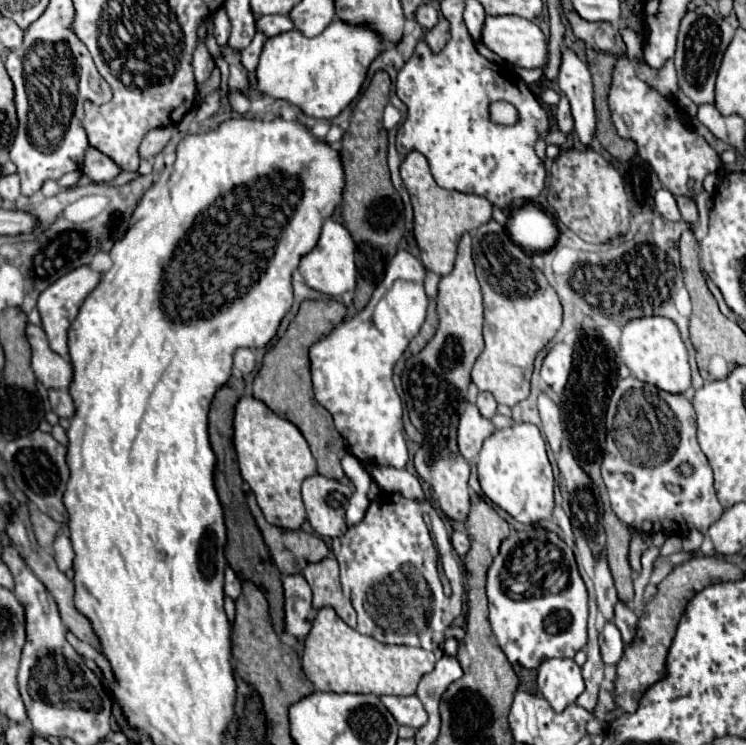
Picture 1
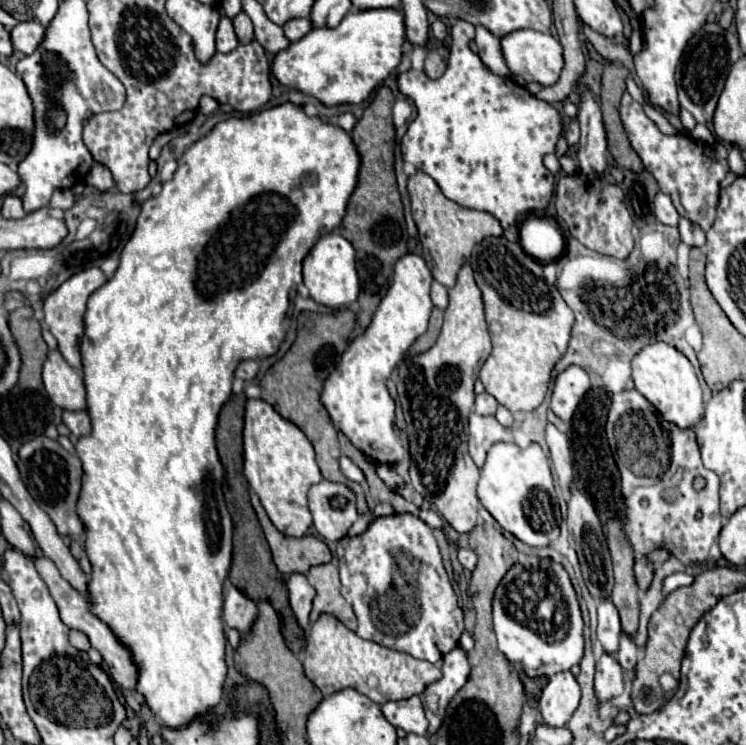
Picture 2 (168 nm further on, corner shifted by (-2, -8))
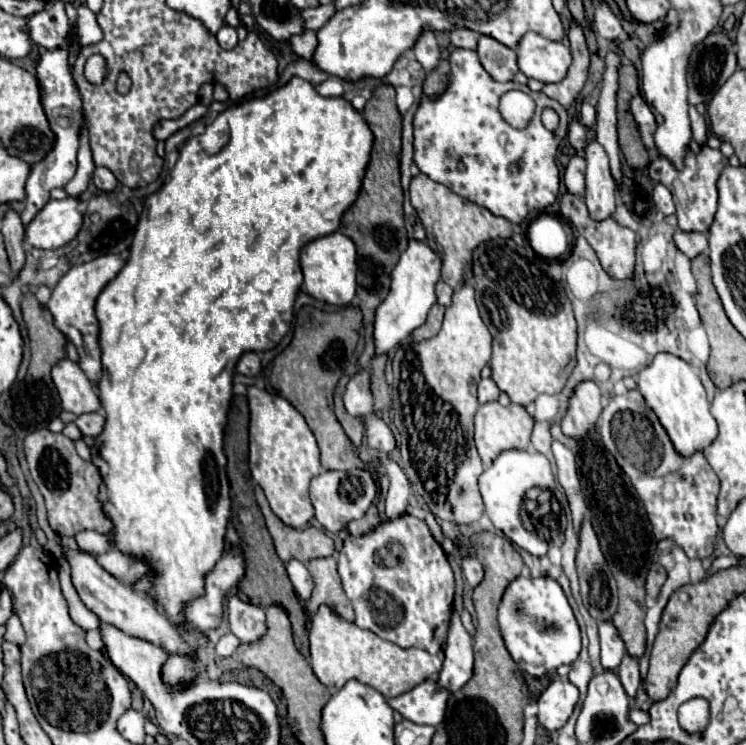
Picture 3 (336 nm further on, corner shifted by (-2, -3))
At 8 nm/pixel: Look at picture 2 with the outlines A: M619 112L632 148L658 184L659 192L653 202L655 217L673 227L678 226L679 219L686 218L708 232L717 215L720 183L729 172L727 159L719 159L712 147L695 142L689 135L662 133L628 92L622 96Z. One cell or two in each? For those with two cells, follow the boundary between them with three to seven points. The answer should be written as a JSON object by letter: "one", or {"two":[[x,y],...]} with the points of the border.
{"A":{"two":[[659,192],[665,192],[671,198],[673,207],[681,217]]}}

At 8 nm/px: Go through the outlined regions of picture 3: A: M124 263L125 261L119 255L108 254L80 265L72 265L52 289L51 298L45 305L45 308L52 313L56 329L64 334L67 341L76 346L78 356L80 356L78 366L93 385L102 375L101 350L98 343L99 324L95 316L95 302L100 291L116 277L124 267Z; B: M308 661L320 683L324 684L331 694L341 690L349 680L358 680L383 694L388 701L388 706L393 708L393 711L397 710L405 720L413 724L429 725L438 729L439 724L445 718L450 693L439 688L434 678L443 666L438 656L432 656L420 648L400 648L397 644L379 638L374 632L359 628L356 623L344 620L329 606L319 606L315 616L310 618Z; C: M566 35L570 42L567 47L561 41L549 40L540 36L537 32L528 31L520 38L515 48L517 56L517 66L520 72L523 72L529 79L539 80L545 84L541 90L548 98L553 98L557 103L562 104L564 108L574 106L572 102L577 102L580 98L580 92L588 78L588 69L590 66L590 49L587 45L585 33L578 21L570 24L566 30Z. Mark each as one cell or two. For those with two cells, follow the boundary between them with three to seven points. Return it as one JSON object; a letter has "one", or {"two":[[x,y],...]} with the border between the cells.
{"A":"one","B":{"two":[[433,678],[428,678],[409,690],[387,699]]},"C":{"two":[[569,47],[571,62],[565,75],[558,81],[545,84]]}}

